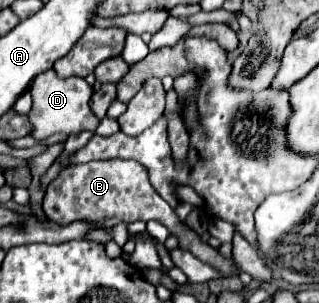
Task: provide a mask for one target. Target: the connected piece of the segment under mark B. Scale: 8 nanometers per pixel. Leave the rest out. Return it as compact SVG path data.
M113 158L113 160L93 160L87 164L65 166L59 172L59 176L49 182L45 190L43 212L51 222L61 226L71 224L75 220L83 220L91 226L113 228L119 222L131 224L135 220L143 220L143 222L157 220L157 222L163 222L167 228L171 228L173 234L179 238L179 246L185 250L189 248L199 260L211 262L221 274L227 274L227 276L239 274L239 268L235 266L235 262L223 258L219 250L211 248L209 244L199 242L199 234L191 232L187 226L179 222L177 214L167 206L167 202L163 202L163 198L155 194L155 188L149 182L147 170L135 160Z

